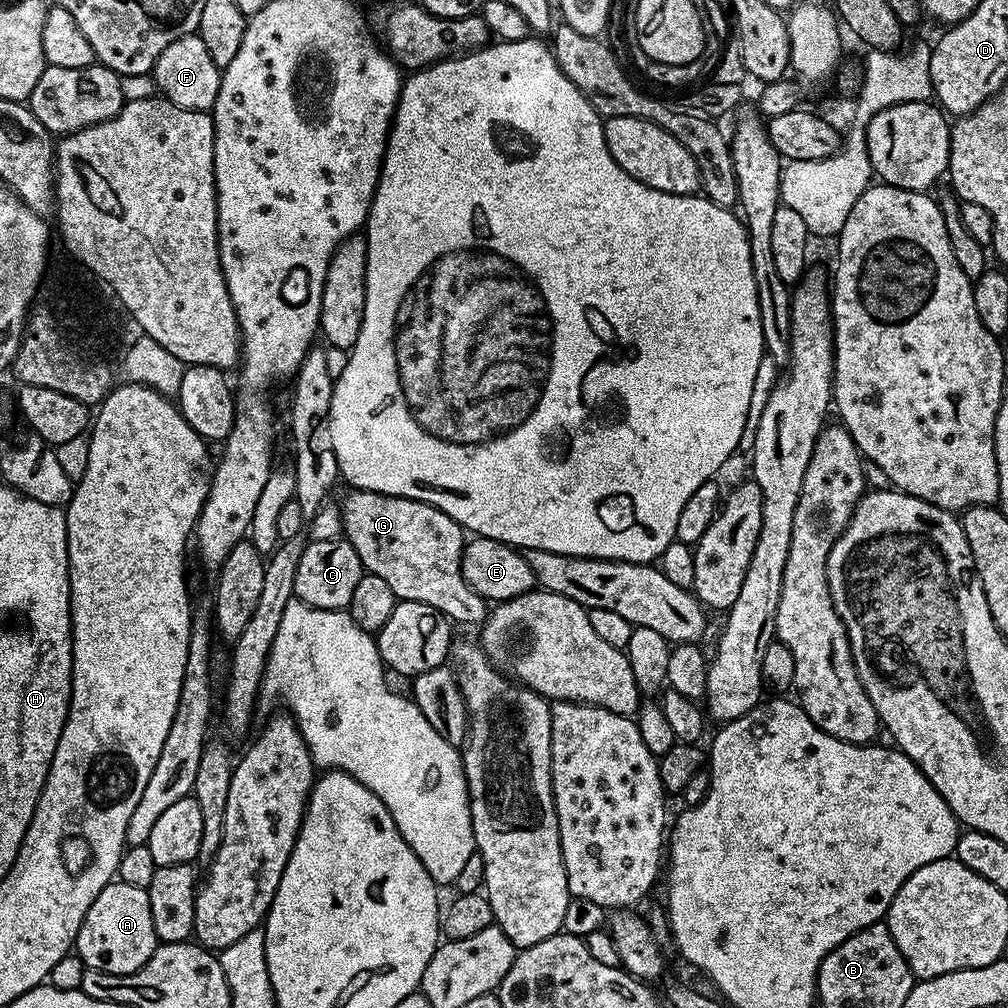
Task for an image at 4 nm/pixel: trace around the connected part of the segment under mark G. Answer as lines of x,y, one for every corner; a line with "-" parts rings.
359,490
349,493
340,508
342,536
358,550
367,575
382,578
394,590
397,601
426,602
426,606
434,606
457,625
483,624
490,604
462,578
460,563
466,532
460,523
450,514
414,498

